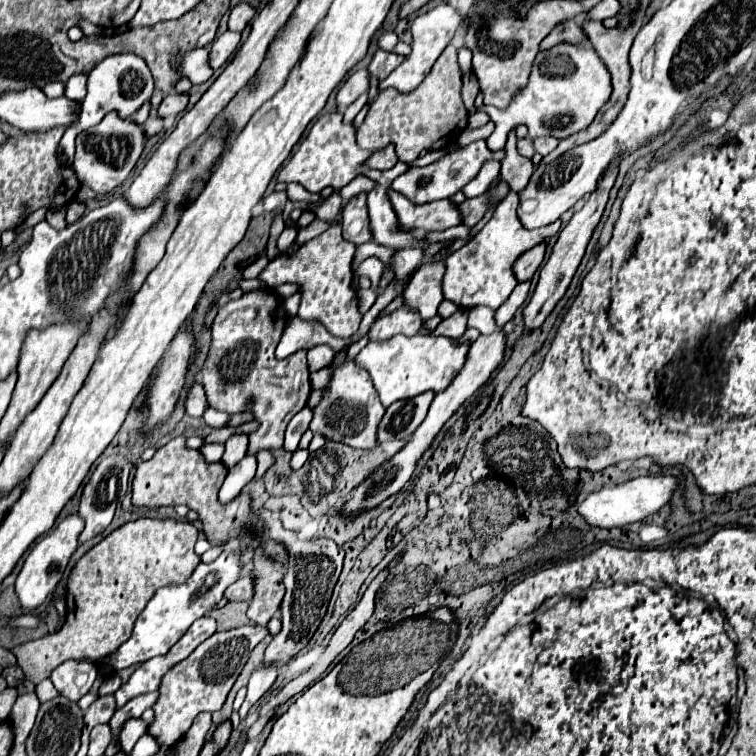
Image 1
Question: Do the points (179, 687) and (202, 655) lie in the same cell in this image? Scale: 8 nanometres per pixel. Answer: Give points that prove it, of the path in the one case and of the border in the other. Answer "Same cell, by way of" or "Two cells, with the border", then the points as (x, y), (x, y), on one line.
Same cell, by way of (180, 668)

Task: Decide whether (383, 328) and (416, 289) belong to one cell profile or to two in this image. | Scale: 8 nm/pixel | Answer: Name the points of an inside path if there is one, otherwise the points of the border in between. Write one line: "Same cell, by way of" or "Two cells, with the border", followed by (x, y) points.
Two cells, with the border (404, 305), (408, 306), (411, 310), (414, 310), (414, 313), (417, 313), (418, 317), (421, 317), (421, 320), (424, 321)

